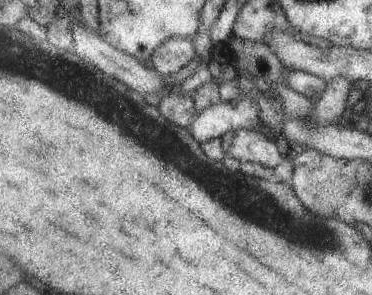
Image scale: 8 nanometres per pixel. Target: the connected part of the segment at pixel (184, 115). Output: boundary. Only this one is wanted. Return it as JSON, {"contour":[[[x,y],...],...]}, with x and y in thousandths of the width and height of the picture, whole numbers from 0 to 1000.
{"contour":[[[473,305],[435,322],[427,363],[441,393],[452,393],[452,407],[487,431],[511,431],[535,383],[524,332]]]}

